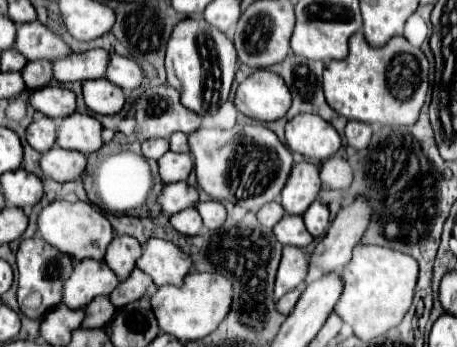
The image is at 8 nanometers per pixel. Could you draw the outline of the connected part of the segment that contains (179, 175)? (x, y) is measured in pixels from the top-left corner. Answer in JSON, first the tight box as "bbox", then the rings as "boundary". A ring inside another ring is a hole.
{"bbox":[157,152,193,184],"boundary":[[[167,152],[157,162],[159,162],[159,174],[161,174],[163,184],[187,180],[187,176],[189,176],[189,172],[193,168],[193,160],[191,160],[189,154]]]}

